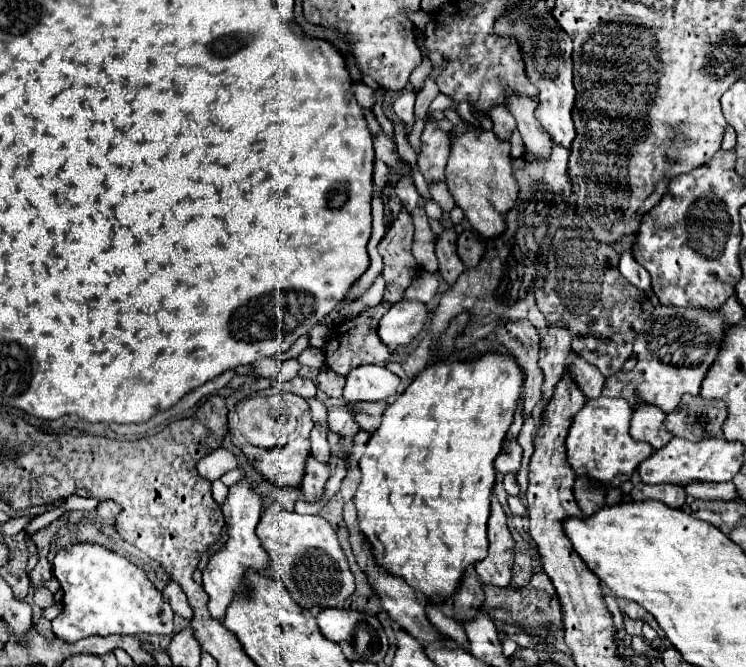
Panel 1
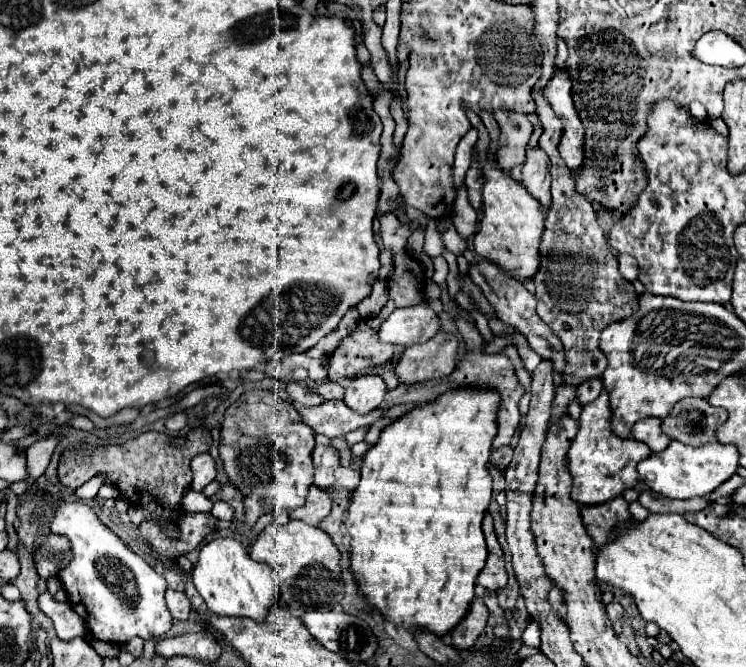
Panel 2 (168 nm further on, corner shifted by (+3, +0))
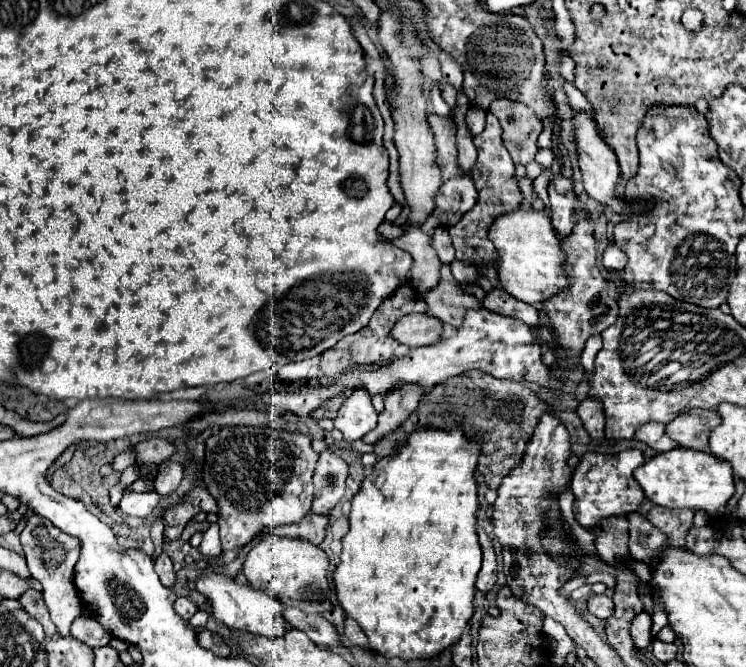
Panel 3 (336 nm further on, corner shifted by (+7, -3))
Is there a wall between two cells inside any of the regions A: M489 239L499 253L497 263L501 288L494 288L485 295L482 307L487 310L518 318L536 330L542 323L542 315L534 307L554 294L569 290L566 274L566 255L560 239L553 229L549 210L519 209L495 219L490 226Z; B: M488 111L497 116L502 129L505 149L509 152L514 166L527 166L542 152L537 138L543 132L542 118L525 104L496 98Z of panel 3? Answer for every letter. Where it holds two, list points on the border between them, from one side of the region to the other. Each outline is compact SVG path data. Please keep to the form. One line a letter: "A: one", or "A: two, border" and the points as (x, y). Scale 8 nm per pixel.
A: two, border (501, 288), (504, 288), (521, 301), (533, 305)
B: one

